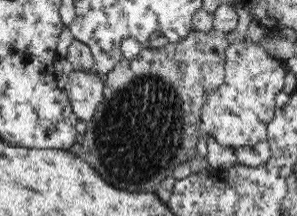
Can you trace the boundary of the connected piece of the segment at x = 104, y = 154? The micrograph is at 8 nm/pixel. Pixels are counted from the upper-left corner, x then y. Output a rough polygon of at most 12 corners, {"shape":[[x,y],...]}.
{"shape":[[214,28],[102,75],[80,157],[156,193],[225,80]]}

